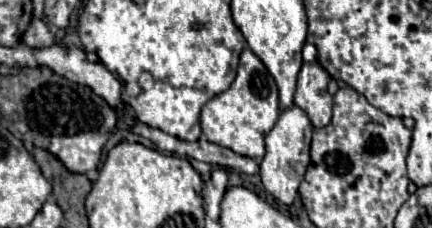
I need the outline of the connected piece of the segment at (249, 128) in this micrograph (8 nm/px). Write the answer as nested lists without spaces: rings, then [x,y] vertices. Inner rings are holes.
[[[244,49],[240,55],[238,75],[234,83],[230,85],[228,91],[218,93],[202,107],[200,125],[202,125],[202,133],[210,143],[228,147],[234,153],[244,157],[262,159],[266,155],[264,139],[268,131],[274,127],[274,123],[278,121],[278,115],[280,115],[278,89],[272,75],[250,49]]]

